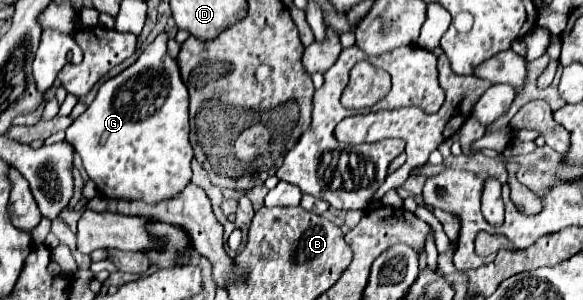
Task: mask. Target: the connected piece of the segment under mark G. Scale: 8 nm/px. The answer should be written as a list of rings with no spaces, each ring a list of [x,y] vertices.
[[[160,33],[136,59],[136,63],[102,83],[92,105],[66,129],[66,141],[72,143],[82,157],[88,177],[96,183],[102,197],[160,203],[184,191],[192,179],[190,163],[194,159],[190,143],[188,89],[180,79],[176,61],[166,53],[166,33]]]

